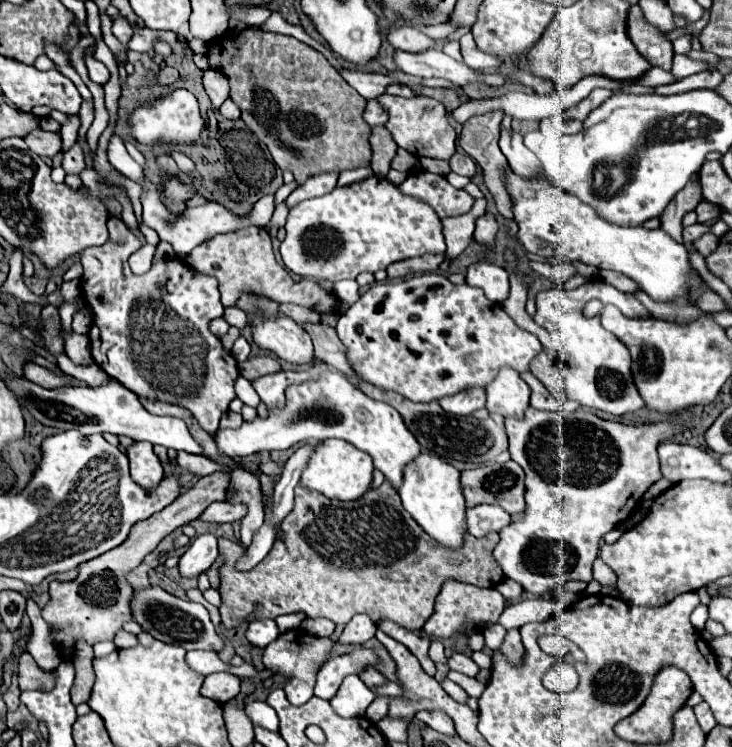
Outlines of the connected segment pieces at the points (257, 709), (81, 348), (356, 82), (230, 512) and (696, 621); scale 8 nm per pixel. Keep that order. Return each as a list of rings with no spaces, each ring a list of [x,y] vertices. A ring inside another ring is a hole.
[[[261,701],[247,703],[245,711],[251,717],[253,725],[261,725],[261,727],[265,727],[269,731],[279,731],[279,717],[277,717],[275,709],[269,707],[267,703],[261,703]]]
[[[61,329],[61,337],[63,337],[63,343],[65,343],[67,357],[77,365],[85,365],[85,361],[91,357],[89,337],[77,335],[77,333],[67,333],[65,329]]]
[[[343,69],[341,75],[345,79],[349,79],[349,85],[353,89],[357,89],[365,99],[377,99],[385,93],[385,87],[391,83],[389,77],[385,75],[377,75],[377,73],[369,73],[363,69]]]
[[[213,503],[205,509],[201,519],[213,523],[233,523],[239,521],[243,515],[247,515],[247,505],[243,503]]]
[[[705,605],[695,607],[695,611],[691,613],[691,623],[693,623],[693,627],[695,627],[697,631],[703,631],[707,617],[709,617],[709,615],[707,615],[707,607],[705,607]]]

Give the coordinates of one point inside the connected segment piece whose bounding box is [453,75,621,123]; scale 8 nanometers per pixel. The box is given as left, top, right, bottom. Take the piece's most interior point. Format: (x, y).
(527, 105)

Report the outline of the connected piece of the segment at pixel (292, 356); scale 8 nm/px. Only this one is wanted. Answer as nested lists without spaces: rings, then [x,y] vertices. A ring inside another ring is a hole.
[[[255,311],[249,319],[251,335],[257,347],[275,353],[279,359],[289,363],[311,363],[313,361],[313,343],[311,337],[287,315],[265,317]]]

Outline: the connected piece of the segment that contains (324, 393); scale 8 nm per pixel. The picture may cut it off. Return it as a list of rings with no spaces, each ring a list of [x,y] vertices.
[[[325,371],[317,381],[287,387],[285,407],[267,407],[265,417],[243,421],[239,429],[219,429],[213,433],[217,455],[229,459],[243,459],[261,451],[283,451],[299,441],[323,441],[329,437],[345,439],[357,449],[369,453],[375,469],[379,469],[395,489],[401,487],[403,467],[419,455],[419,443],[407,429],[403,417],[391,405],[367,397],[337,371]]]

